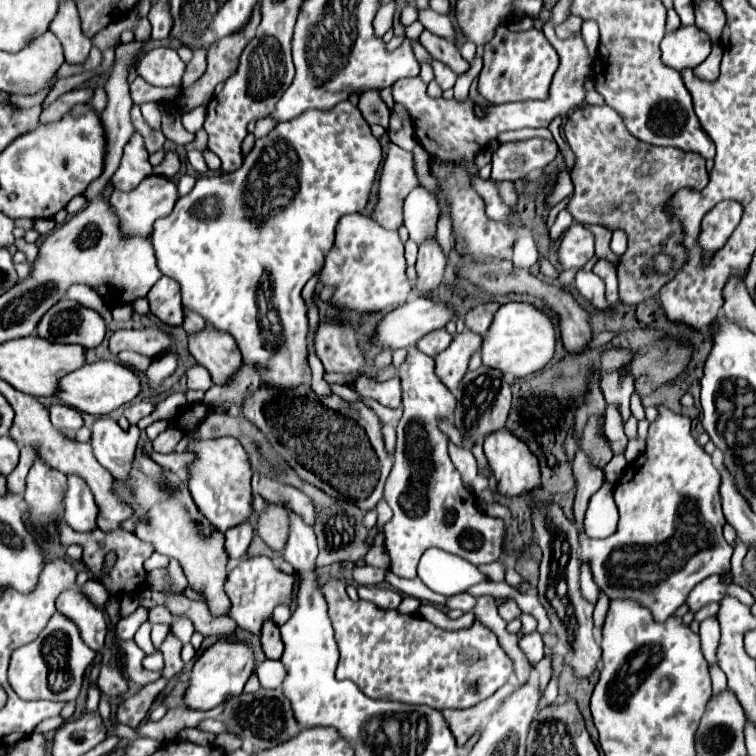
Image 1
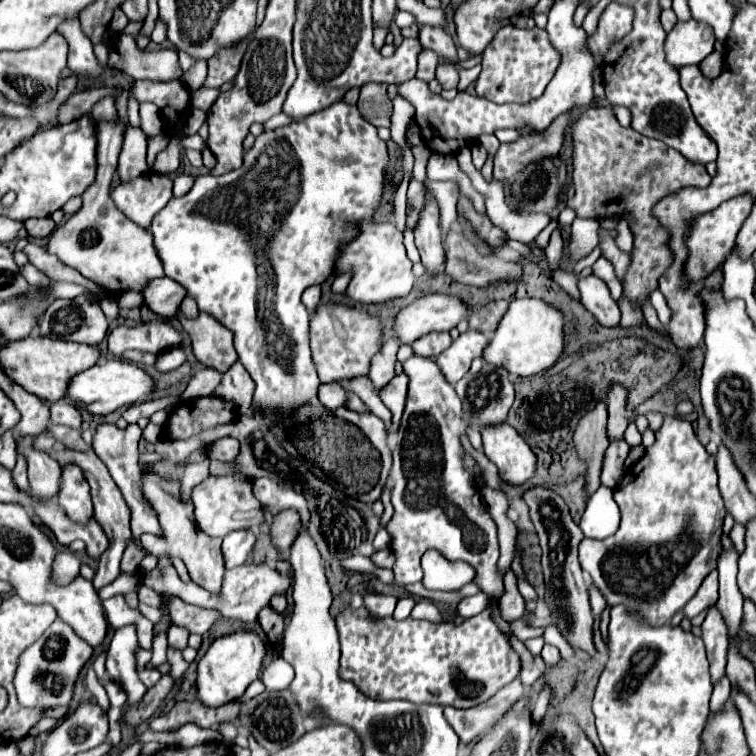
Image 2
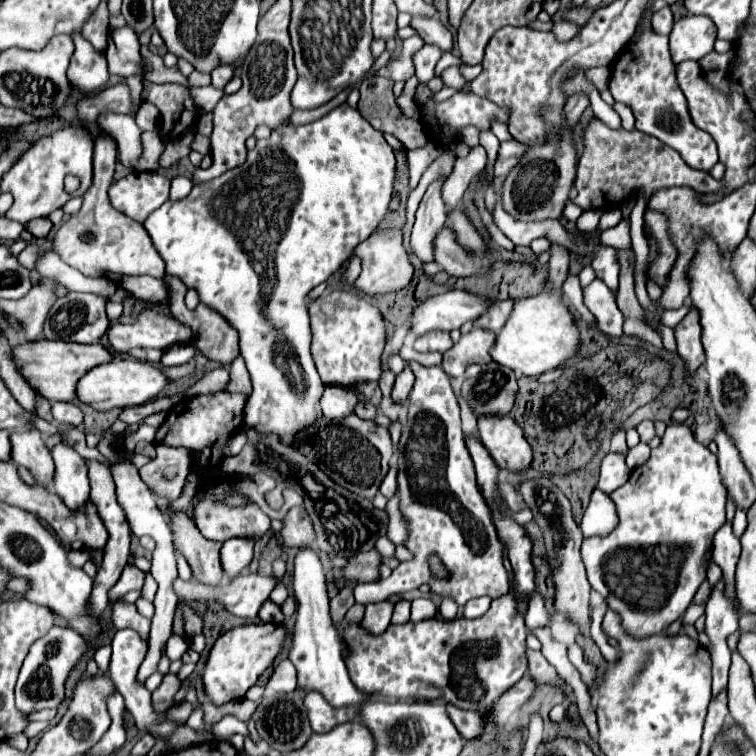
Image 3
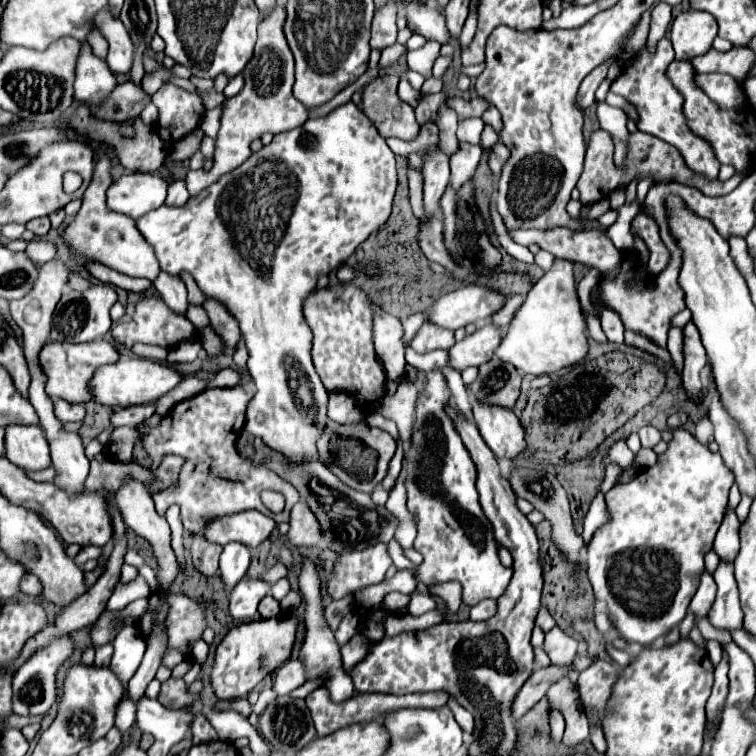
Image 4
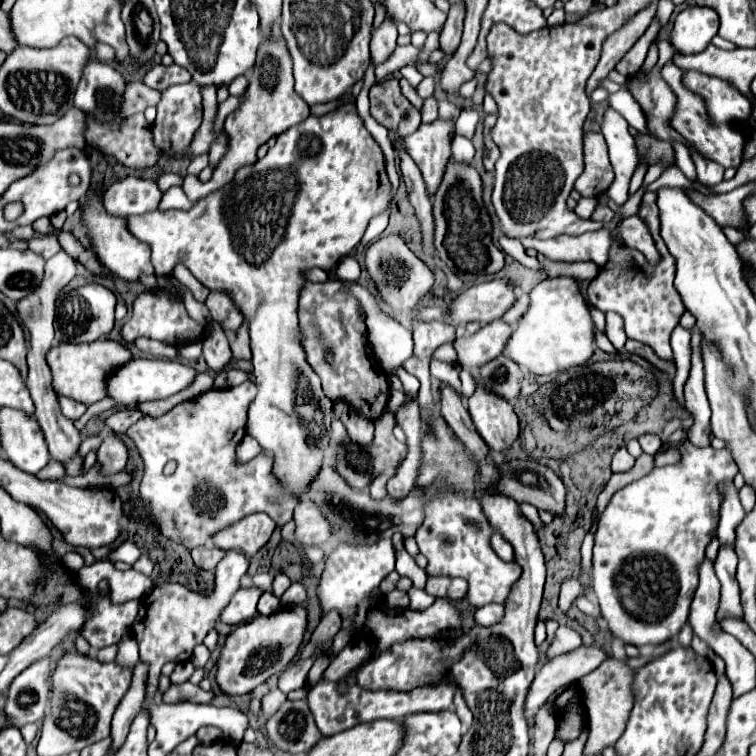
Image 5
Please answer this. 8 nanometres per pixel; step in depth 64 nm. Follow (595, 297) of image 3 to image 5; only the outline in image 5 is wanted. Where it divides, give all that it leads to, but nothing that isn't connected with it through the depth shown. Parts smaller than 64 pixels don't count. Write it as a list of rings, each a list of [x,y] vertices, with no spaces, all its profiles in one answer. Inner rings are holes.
[[[616,312],[606,314],[606,336],[614,344],[614,348],[622,350],[626,344],[626,332],[624,332],[624,320]]]

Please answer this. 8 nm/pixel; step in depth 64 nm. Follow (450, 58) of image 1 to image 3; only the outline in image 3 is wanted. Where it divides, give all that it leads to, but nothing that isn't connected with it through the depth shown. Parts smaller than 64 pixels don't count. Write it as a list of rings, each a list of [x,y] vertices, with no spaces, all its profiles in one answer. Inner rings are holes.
[[[414,16],[410,26],[422,36],[426,44],[436,44],[442,48],[442,52],[452,48],[452,34],[450,30],[438,20],[438,18],[424,18],[424,16]]]

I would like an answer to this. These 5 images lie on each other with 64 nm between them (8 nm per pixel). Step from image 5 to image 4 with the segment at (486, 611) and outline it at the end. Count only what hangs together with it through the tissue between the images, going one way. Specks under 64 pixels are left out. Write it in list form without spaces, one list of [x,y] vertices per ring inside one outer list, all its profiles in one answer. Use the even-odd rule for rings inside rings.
[[[482,600],[480,604],[470,608],[470,618],[474,622],[482,622],[482,620],[490,620],[496,614],[496,600]]]

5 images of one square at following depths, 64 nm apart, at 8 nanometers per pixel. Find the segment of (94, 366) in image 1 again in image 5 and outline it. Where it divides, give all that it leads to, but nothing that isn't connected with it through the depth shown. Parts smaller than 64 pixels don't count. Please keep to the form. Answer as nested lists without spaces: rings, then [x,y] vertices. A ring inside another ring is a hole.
[[[134,358],[130,362],[126,362],[124,366],[120,366],[118,370],[114,370],[106,384],[108,384],[108,396],[114,398],[118,402],[118,406],[128,406],[134,408],[134,404],[138,402],[146,402],[146,400],[164,400],[170,398],[182,390],[186,390],[194,378],[198,376],[198,370],[182,364],[178,360],[158,360],[158,358]]]

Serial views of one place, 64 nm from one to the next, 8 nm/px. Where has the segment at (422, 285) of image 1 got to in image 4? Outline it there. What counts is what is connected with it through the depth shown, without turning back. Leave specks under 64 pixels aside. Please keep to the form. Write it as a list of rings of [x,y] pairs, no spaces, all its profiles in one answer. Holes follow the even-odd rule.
[[[434,122],[420,126],[414,140],[386,138],[386,144],[396,156],[422,156],[422,178],[424,178],[424,204],[426,212],[438,214],[438,200],[450,180],[450,156],[440,148],[440,130]]]

